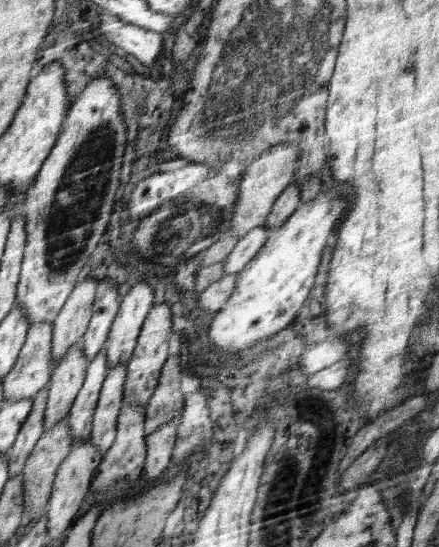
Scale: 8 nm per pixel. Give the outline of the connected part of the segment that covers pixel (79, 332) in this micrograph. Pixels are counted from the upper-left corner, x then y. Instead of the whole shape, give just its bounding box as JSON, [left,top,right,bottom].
[52,275,99,363]

